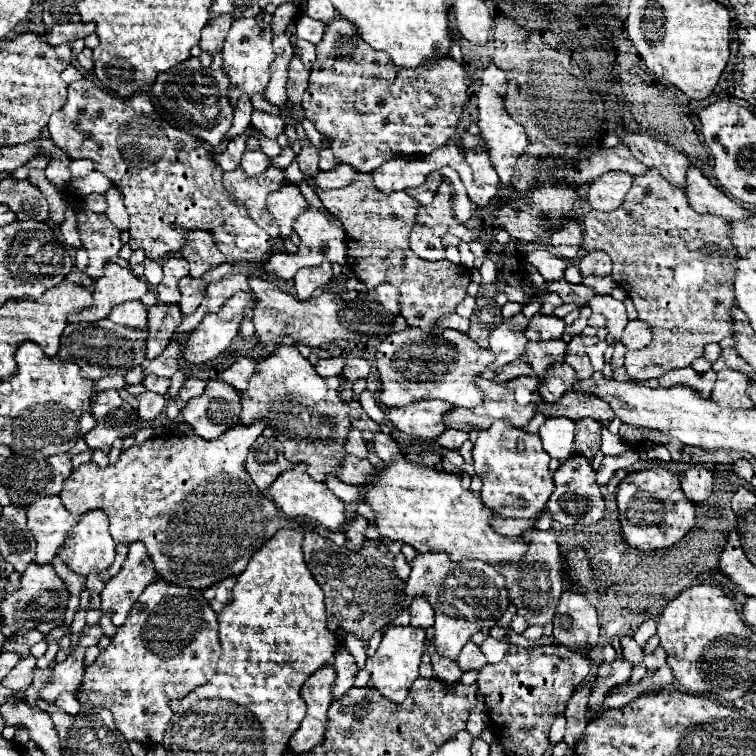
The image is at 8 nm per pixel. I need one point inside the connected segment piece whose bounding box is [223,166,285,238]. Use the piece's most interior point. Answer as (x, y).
(253, 192)

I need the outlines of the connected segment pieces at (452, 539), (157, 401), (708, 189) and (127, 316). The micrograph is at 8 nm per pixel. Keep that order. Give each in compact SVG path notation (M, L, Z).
M395 460L387 464L381 472L377 472L373 480L367 482L365 502L373 508L375 518L377 518L375 526L385 540L397 540L397 542L409 544L421 554L423 552L447 552L453 562L473 558L473 560L481 560L493 566L493 564L519 564L519 560L523 560L527 552L527 544L523 536L511 538L511 536L501 536L493 530L491 520L495 514L489 512L489 508L483 508L475 492L463 490L459 474L447 474L447 472L419 466L407 460Z
M145 392L137 400L139 400L139 416L143 420L155 420L165 410L165 406L169 402L167 396L161 396L155 392Z
M691 166L687 172L685 194L693 210L697 210L699 214L713 214L723 218L725 222L747 220L751 216L751 212L747 212L743 206L723 194L717 186L713 186L695 166Z
M139 300L125 302L125 304L113 308L109 320L129 326L133 330L145 330L147 328L147 308Z

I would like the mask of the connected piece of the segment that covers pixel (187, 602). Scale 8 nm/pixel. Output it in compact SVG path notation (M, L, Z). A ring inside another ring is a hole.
M155 580L145 588L141 600L133 604L109 648L85 668L77 700L93 708L111 710L119 732L127 740L157 746L163 742L165 728L173 716L173 704L205 684L215 674L219 658L219 622L203 592Z

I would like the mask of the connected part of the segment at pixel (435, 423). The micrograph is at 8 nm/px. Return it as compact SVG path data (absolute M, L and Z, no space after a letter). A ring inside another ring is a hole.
M421 400L407 404L403 408L391 408L387 420L401 432L413 434L417 438L437 438L445 432L443 416L453 408L443 400Z

